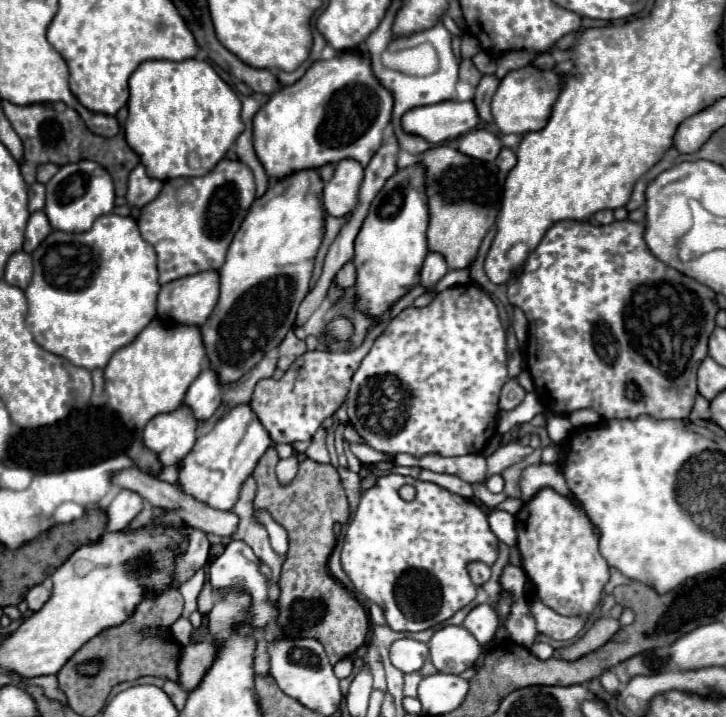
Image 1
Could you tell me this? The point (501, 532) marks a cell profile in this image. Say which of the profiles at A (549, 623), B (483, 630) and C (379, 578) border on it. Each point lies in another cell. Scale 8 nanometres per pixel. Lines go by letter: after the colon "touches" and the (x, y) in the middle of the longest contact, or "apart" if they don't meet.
A: apart
B: apart
C: touches (493, 531)

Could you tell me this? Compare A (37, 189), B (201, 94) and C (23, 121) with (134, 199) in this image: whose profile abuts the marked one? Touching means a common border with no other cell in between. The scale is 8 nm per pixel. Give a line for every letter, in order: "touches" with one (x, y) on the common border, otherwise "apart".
A: apart
B: touches (149, 175)
C: touches (128, 178)

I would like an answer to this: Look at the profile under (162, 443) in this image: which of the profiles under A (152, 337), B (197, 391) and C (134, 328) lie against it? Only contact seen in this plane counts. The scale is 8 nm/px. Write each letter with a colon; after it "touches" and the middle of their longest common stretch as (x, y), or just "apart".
A: touches (160, 414)
B: touches (191, 413)
C: apart

